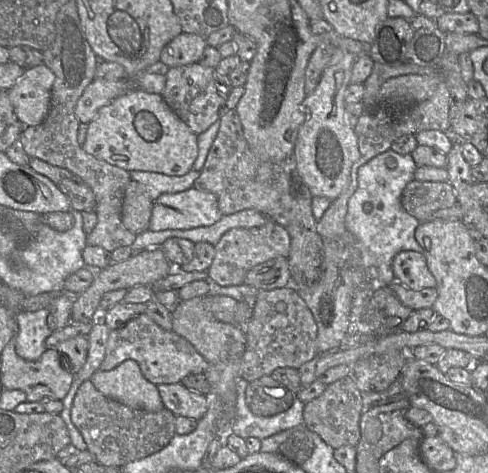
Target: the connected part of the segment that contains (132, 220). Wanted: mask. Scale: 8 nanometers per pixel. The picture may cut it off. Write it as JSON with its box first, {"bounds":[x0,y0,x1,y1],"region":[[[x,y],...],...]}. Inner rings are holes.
{"bounds":[121,180,153,234],"region":[[[131,180],[125,190],[121,221],[134,234],[148,229],[153,201],[142,184]]]}

